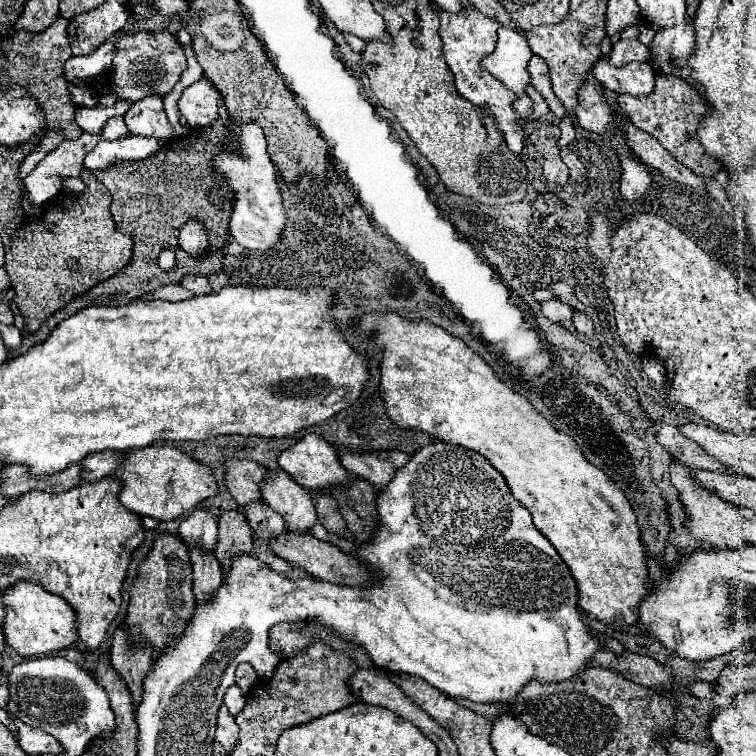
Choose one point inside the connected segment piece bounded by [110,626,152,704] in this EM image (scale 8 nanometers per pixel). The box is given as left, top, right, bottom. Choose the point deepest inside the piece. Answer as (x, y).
(132, 666)

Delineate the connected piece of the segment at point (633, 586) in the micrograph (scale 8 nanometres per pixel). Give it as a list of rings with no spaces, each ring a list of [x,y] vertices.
[[[364,314],[358,326],[360,332],[376,332],[376,340],[386,354],[380,364],[380,390],[386,402],[386,412],[400,428],[424,430],[430,436],[460,444],[480,452],[490,464],[502,472],[512,494],[532,514],[534,526],[558,550],[578,588],[578,606],[586,614],[594,614],[604,624],[632,626],[638,622],[638,606],[650,594],[652,582],[648,578],[646,550],[642,546],[636,514],[630,508],[624,492],[596,466],[592,466],[576,446],[576,442],[558,432],[546,418],[542,418],[530,402],[512,392],[500,382],[492,368],[474,354],[460,338],[426,322],[410,322],[398,314]]]

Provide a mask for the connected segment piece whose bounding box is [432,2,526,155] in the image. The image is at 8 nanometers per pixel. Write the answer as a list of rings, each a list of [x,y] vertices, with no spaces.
[[[432,2],[432,10],[438,14],[440,18],[440,38],[444,42],[444,60],[450,68],[450,72],[454,74],[454,86],[456,92],[466,98],[468,102],[472,102],[474,106],[482,108],[494,122],[496,128],[502,132],[506,146],[516,155],[520,155],[522,148],[525,146],[524,130],[526,126],[522,124],[522,118],[516,116],[516,110],[512,110],[512,102],[516,98],[514,92],[510,92],[502,82],[498,82],[498,78],[494,78],[486,68],[482,68],[482,58],[492,54],[496,48],[496,30],[500,28],[496,18],[484,16],[478,8],[474,6],[466,6],[462,8],[462,12],[446,12],[442,10],[438,4]]]

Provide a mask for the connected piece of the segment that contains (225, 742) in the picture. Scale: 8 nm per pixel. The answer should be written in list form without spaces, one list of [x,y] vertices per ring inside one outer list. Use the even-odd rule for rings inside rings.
[[[222,704],[218,714],[218,728],[216,728],[216,742],[230,754],[238,742],[238,724],[234,722],[234,716],[228,712],[228,708]]]

